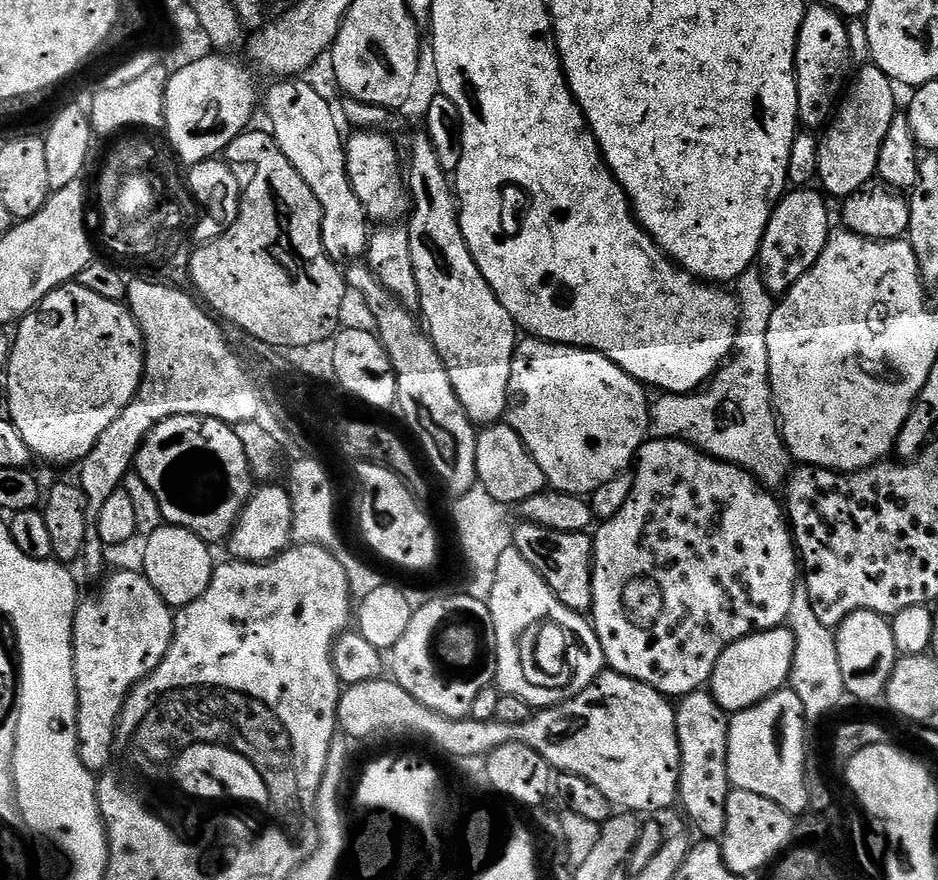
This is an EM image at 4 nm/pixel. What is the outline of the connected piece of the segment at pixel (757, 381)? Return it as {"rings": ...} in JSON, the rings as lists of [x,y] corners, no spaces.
{"rings":[[[756,266],[747,268],[735,280],[734,295],[736,303],[740,305],[740,318],[736,321],[731,355],[703,388],[683,394],[657,395],[657,400],[655,397],[650,404],[650,432],[653,437],[665,440],[687,440],[709,456],[743,468],[745,472],[755,476],[765,488],[776,490],[787,481],[790,471],[788,448],[780,437],[776,409],[772,406],[772,387],[768,381],[770,354],[766,350],[766,330],[770,326],[770,318],[777,301],[766,282],[762,282],[759,267]]]}

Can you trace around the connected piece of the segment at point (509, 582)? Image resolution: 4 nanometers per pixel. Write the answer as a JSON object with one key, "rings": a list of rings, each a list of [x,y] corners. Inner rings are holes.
{"rings":[[[515,546],[502,550],[496,563],[492,587],[486,596],[486,603],[492,615],[492,632],[496,635],[494,680],[501,693],[518,693],[527,704],[533,706],[552,704],[551,693],[547,693],[540,684],[530,682],[527,678],[515,682],[511,676],[508,676],[512,666],[520,661],[520,652],[570,652],[570,661],[578,660],[581,663],[579,671],[583,688],[591,680],[596,679],[605,667],[604,651],[600,649],[600,643],[591,623],[581,613],[572,612],[558,602],[554,590],[546,586],[538,570],[534,570],[534,566],[530,566],[530,562],[522,558],[522,554]],[[588,644],[592,644],[592,652],[588,652]]]}

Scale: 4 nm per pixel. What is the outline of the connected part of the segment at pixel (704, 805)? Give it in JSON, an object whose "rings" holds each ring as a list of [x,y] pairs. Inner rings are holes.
{"rings":[[[699,690],[679,697],[675,701],[676,730],[680,747],[680,790],[678,793],[679,807],[684,807],[688,815],[687,823],[697,828],[704,838],[719,838],[724,834],[726,822],[726,802],[730,785],[728,783],[728,721],[729,713],[715,700],[711,691]]]}

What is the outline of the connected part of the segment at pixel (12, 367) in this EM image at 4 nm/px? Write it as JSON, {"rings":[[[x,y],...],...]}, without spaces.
{"rings":[[[69,282],[47,292],[40,303],[19,321],[18,327],[6,365],[6,415],[18,434],[22,434],[22,442],[30,446],[37,461],[64,464],[93,448],[102,430],[106,430],[106,426],[110,426],[110,422],[118,418],[136,396],[136,387],[144,373],[144,336],[140,333],[140,323],[133,318],[127,303],[102,298],[102,294],[86,290],[79,282]]]}

